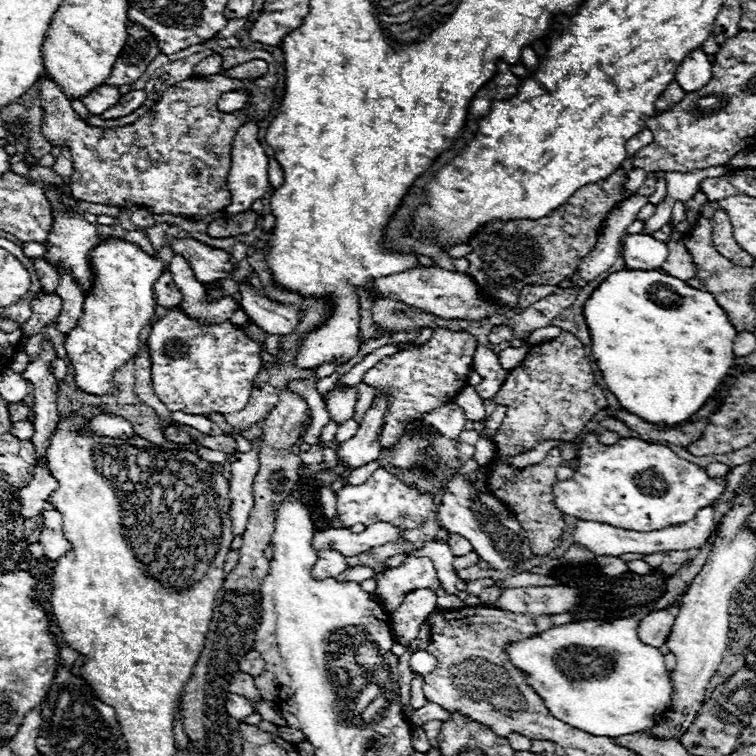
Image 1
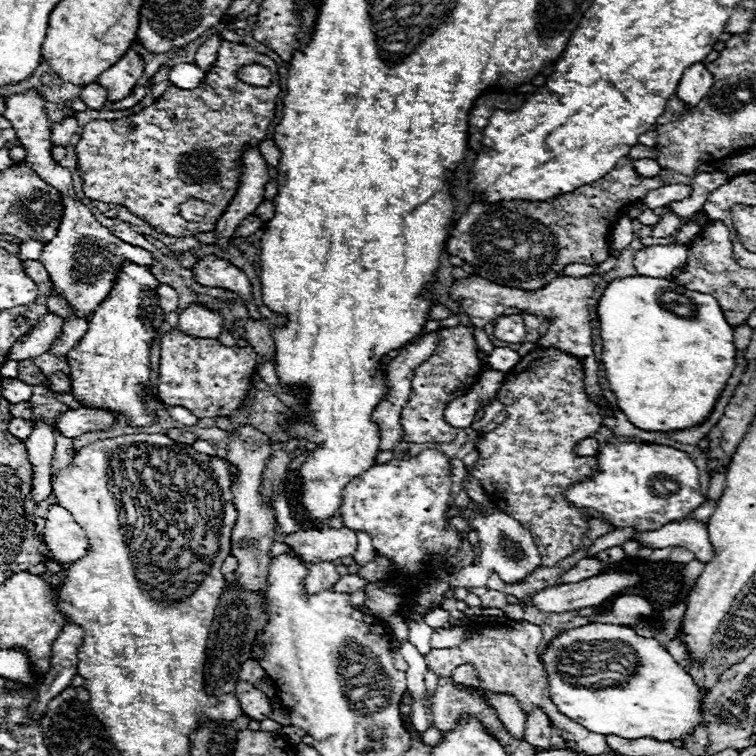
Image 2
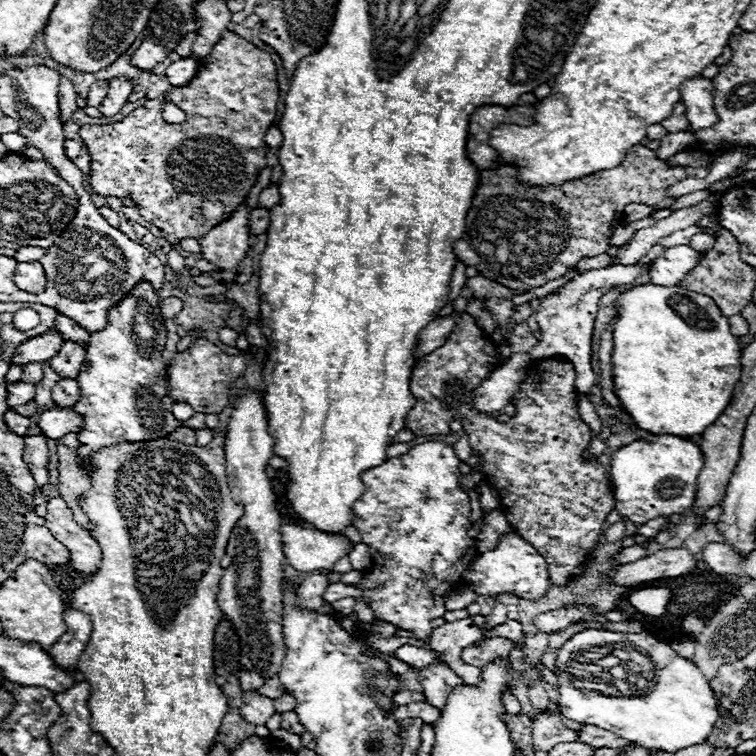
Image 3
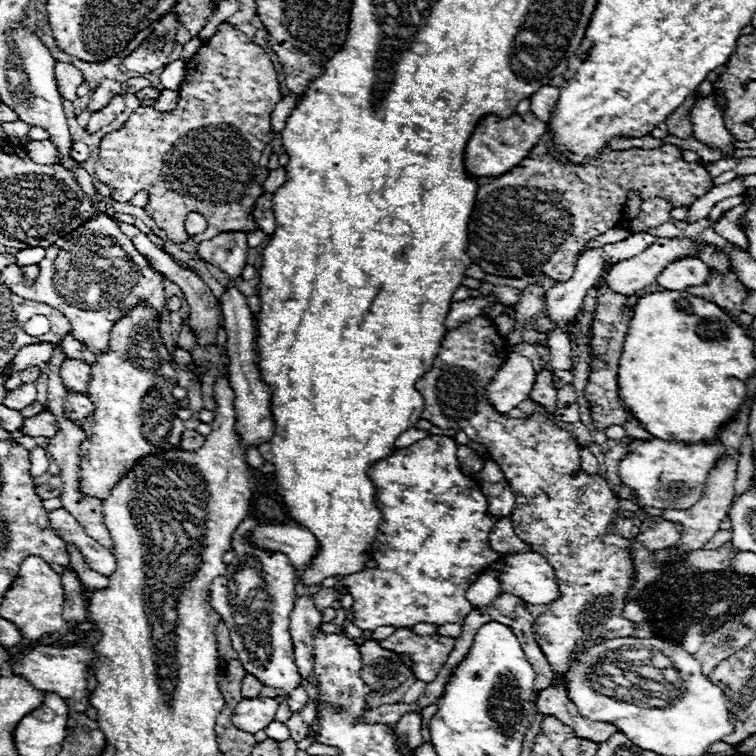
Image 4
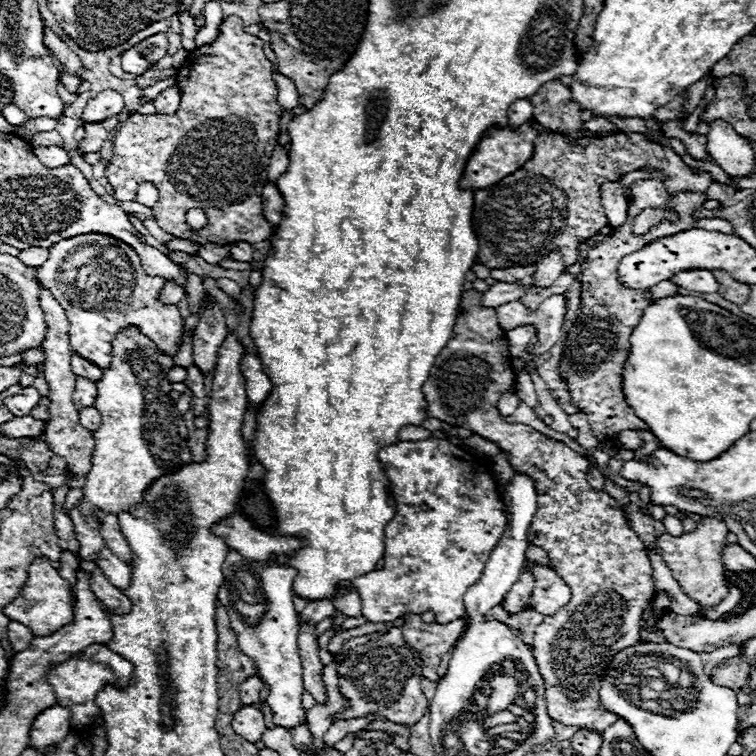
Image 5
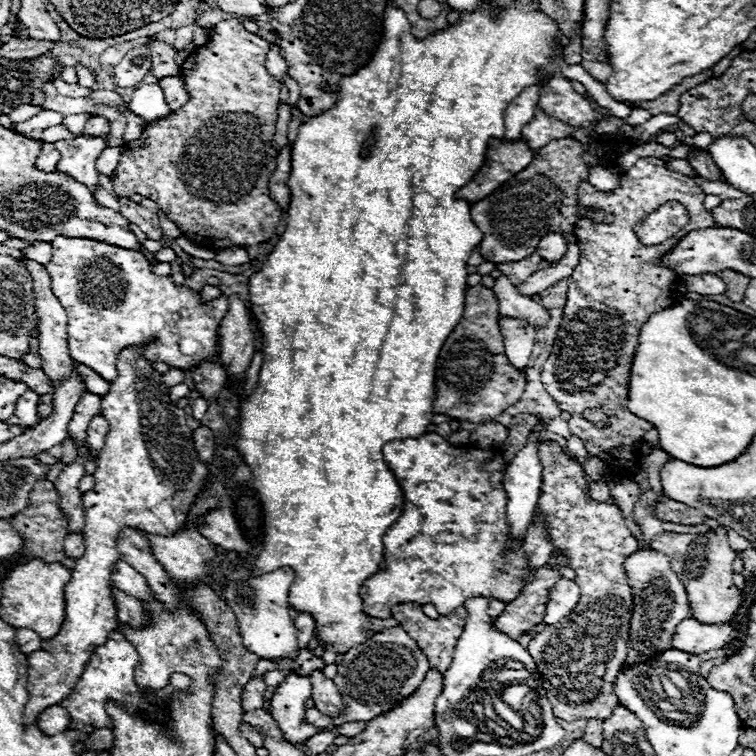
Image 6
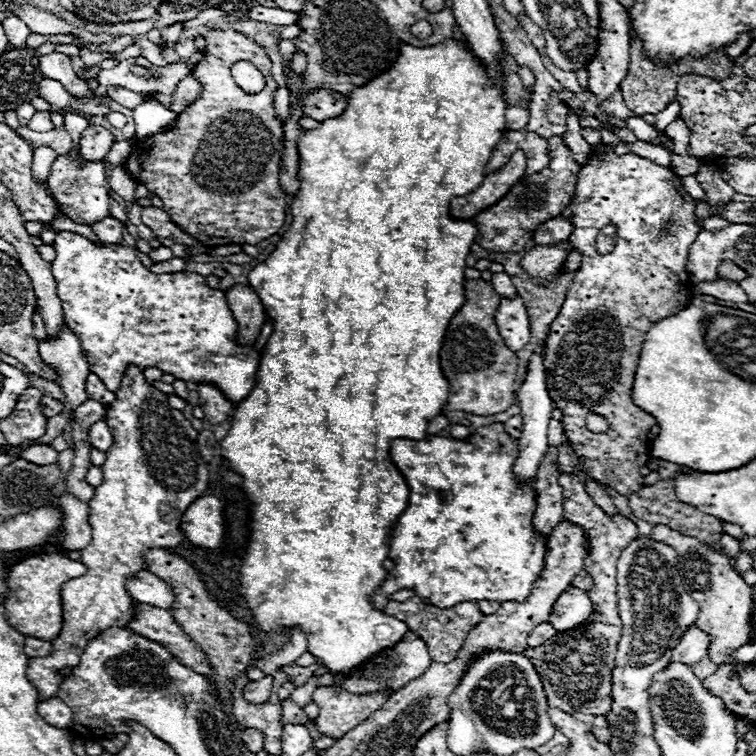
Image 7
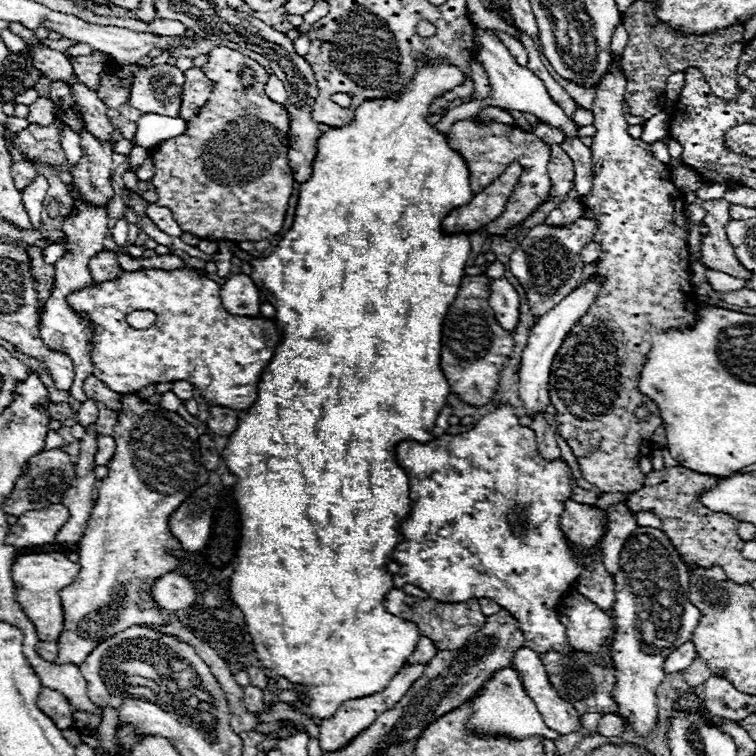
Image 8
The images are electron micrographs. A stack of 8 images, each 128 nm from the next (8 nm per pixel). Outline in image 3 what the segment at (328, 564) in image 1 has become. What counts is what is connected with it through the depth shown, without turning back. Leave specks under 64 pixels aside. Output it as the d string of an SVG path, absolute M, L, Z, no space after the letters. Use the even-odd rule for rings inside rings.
M312 574L308 576L300 586L298 586L298 592L296 592L296 604L304 610L312 610L312 612L318 612L322 606L324 606L324 600L322 600L322 594L324 590L328 588L328 578L326 576L320 576L320 574Z

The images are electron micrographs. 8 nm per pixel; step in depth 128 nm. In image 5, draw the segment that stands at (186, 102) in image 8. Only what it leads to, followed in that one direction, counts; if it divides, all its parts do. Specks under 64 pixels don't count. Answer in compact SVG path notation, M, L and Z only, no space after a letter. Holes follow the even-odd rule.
M172 86L172 88L166 88L156 100L154 100L154 106L160 114L172 114L178 110L180 106L180 88L178 86Z

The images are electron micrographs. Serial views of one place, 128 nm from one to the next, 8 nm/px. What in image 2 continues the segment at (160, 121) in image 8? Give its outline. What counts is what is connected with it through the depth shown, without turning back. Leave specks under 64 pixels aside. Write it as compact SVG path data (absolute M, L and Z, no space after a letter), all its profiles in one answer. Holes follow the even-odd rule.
M182 62L182 64L176 64L170 68L170 82L172 86L178 86L182 90L192 90L196 88L202 80L204 80L204 74L202 70L198 70L196 64L188 64L188 62Z

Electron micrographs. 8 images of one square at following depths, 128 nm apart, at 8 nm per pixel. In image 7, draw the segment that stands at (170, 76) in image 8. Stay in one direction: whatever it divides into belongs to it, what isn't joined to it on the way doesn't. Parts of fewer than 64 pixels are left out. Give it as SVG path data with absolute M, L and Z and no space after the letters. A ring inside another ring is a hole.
M142 56L122 60L116 68L102 70L98 74L100 90L106 90L108 86L122 86L140 94L144 100L158 100L168 108L172 102L174 86L164 86L162 82L156 82L156 74L152 74L152 70L154 66Z

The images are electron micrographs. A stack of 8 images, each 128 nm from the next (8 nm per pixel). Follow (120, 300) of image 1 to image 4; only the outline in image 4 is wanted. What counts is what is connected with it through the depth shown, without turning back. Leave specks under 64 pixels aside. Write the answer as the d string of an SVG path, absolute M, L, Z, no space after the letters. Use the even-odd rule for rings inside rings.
M150 306L132 308L114 324L104 358L98 358L92 366L88 398L96 410L80 424L86 432L80 464L82 494L106 500L138 460L152 452L180 448L184 424L176 416L172 396L172 388L178 384L176 370L156 324L156 312Z

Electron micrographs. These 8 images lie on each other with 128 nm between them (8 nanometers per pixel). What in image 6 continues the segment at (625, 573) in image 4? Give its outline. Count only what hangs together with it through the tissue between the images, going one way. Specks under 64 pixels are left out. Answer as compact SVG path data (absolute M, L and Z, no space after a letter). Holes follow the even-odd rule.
M482 284L468 286L464 314L446 338L436 364L438 396L434 400L434 414L448 414L468 422L492 420L520 400L524 386L522 370L512 366L504 354L496 294ZM540 442L538 456L544 482L540 510L548 522L554 548L570 558L570 568L578 574L576 584L580 586L580 602L566 620L538 632L530 640L528 652L534 656L542 680L552 684L544 688L556 718L568 722L580 718L606 720L618 704L618 698L610 688L628 652L632 616L632 592L626 584L622 562L630 552L638 550L638 540L628 530L618 506L610 502L600 504L588 496L582 466L556 442Z

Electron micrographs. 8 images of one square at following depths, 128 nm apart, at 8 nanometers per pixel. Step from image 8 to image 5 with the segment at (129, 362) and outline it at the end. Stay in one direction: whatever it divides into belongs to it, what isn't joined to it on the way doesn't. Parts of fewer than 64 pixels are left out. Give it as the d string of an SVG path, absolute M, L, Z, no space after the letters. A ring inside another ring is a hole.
M98 234L60 240L50 246L48 262L36 270L36 276L62 308L66 308L72 352L98 368L110 368L112 340L128 326L136 326L142 334L150 336L162 354L176 356L184 336L184 318L176 304L164 304L158 300L166 280L160 276L148 276L138 254L130 246L120 244L120 240Z

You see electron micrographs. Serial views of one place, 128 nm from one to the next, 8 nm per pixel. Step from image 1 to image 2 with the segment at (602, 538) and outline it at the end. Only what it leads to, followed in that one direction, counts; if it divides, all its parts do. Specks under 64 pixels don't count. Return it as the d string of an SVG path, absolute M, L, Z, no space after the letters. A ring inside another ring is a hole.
M682 520L664 524L658 530L638 532L634 540L640 540L642 546L666 548L666 546L684 546L696 554L696 560L708 564L714 558L714 548L708 540L708 528L696 520Z

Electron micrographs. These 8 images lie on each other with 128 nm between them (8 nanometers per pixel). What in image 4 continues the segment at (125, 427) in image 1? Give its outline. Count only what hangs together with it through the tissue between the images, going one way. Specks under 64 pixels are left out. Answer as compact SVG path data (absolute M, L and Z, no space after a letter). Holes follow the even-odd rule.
M40 412L36 416L30 416L30 418L24 418L24 424L20 428L22 434L26 436L54 436L58 432L58 426L56 426L56 418L50 414L50 412Z

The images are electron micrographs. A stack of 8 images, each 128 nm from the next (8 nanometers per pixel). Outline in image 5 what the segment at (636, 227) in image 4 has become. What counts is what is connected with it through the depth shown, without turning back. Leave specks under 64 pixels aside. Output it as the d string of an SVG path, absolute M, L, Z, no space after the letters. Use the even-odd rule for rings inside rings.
M642 168L642 170L650 172L652 178L636 180L634 184L628 186L630 196L628 196L626 222L618 228L612 228L610 238L588 250L588 258L582 264L584 270L576 278L580 284L584 284L580 312L566 336L564 352L560 358L560 376L568 386L574 406L586 416L596 416L596 418L588 418L588 424L598 442L612 442L622 430L648 430L648 426L626 404L622 390L622 372L626 358L630 354L630 332L638 326L644 310L654 302L654 298L646 298L644 296L646 290L632 290L622 286L622 282L618 280L616 266L626 254L636 252L658 238L674 236L688 228L696 228L698 220L694 218L694 212L698 212L702 204L708 200L708 196L702 192L678 192L672 196L664 188L666 176L662 172L652 168ZM666 202L674 202L674 208L684 208L684 216L680 218L678 224L660 224L654 230L650 230L646 236L634 236L630 232L630 224L638 216L638 212L642 212L644 208L662 206Z

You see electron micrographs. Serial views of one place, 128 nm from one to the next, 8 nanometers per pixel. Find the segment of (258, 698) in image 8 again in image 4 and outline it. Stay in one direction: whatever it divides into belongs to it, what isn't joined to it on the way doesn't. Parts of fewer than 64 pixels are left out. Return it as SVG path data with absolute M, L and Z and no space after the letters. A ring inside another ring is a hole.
M246 674L242 680L242 698L256 698L262 690L262 684L256 680L256 676Z

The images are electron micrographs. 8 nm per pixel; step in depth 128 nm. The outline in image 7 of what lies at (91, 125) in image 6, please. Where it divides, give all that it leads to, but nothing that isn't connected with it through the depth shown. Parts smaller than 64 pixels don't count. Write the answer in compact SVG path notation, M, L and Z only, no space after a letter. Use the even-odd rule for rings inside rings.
M88 126L78 142L82 160L86 162L104 162L110 146L114 144L114 134L102 126Z

